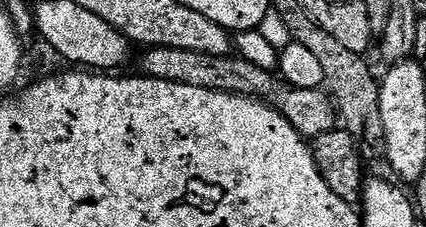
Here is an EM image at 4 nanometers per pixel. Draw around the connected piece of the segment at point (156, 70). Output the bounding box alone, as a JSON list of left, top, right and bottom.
[145,49,340,139]

